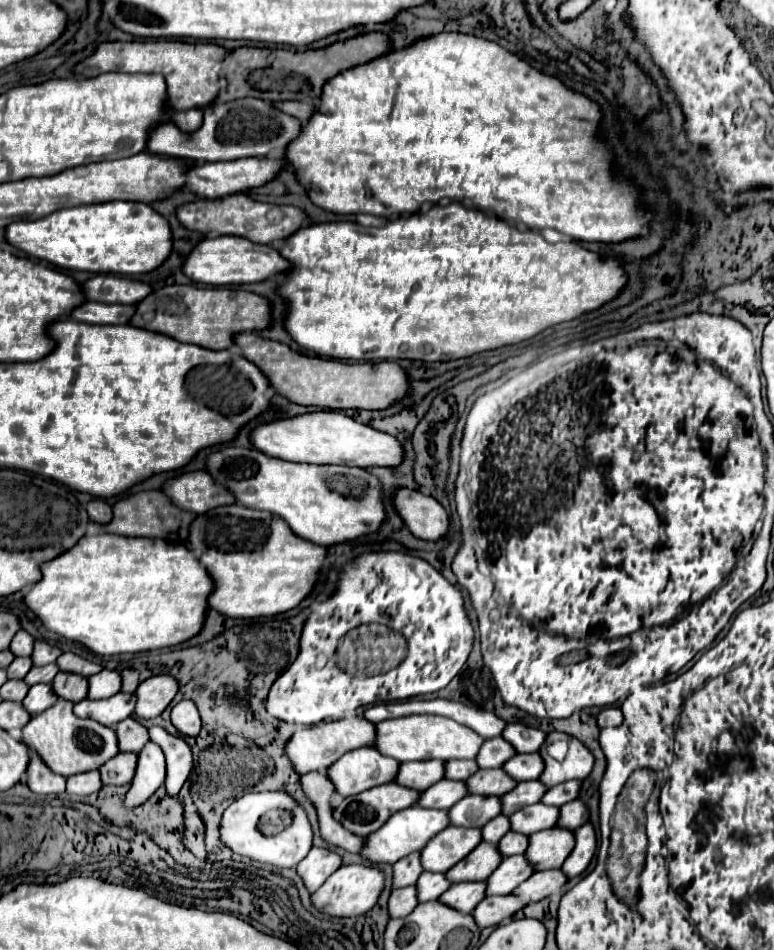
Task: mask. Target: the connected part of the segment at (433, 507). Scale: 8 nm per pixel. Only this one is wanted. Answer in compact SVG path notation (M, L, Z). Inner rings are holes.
M399 489L395 505L409 531L425 541L439 541L449 535L449 515L431 497L413 489Z

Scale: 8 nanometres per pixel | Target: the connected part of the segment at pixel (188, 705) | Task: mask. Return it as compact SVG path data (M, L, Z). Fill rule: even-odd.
M181 701L171 711L173 725L187 737L195 737L201 731L201 717L193 701Z

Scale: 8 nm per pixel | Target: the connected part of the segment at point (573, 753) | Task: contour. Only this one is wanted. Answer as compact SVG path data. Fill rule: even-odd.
M557 731L549 733L549 737L547 737L547 741L559 741L559 739L569 743L569 753L563 761L555 761L547 753L543 753L545 771L539 777L539 781L545 783L547 787L555 787L555 785L571 781L571 779L585 779L595 765L595 757L591 757L591 751L587 751L587 747L583 747L583 743L579 743L579 739L575 739L567 733L557 733Z

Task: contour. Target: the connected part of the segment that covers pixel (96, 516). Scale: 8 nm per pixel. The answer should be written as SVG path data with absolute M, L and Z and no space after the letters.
M93 499L93 501L89 501L87 513L89 513L89 517L91 517L95 523L101 523L101 525L105 525L105 523L109 523L109 521L113 519L111 505L105 503L103 499Z

